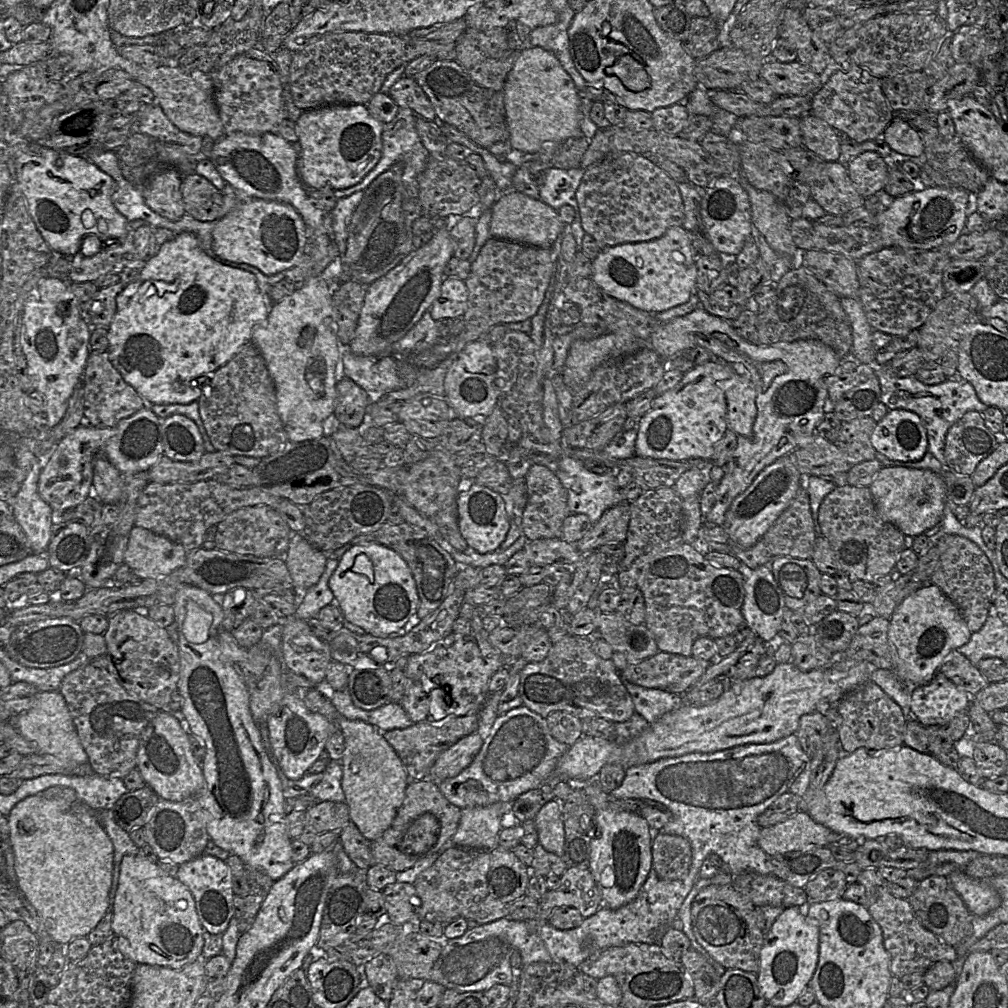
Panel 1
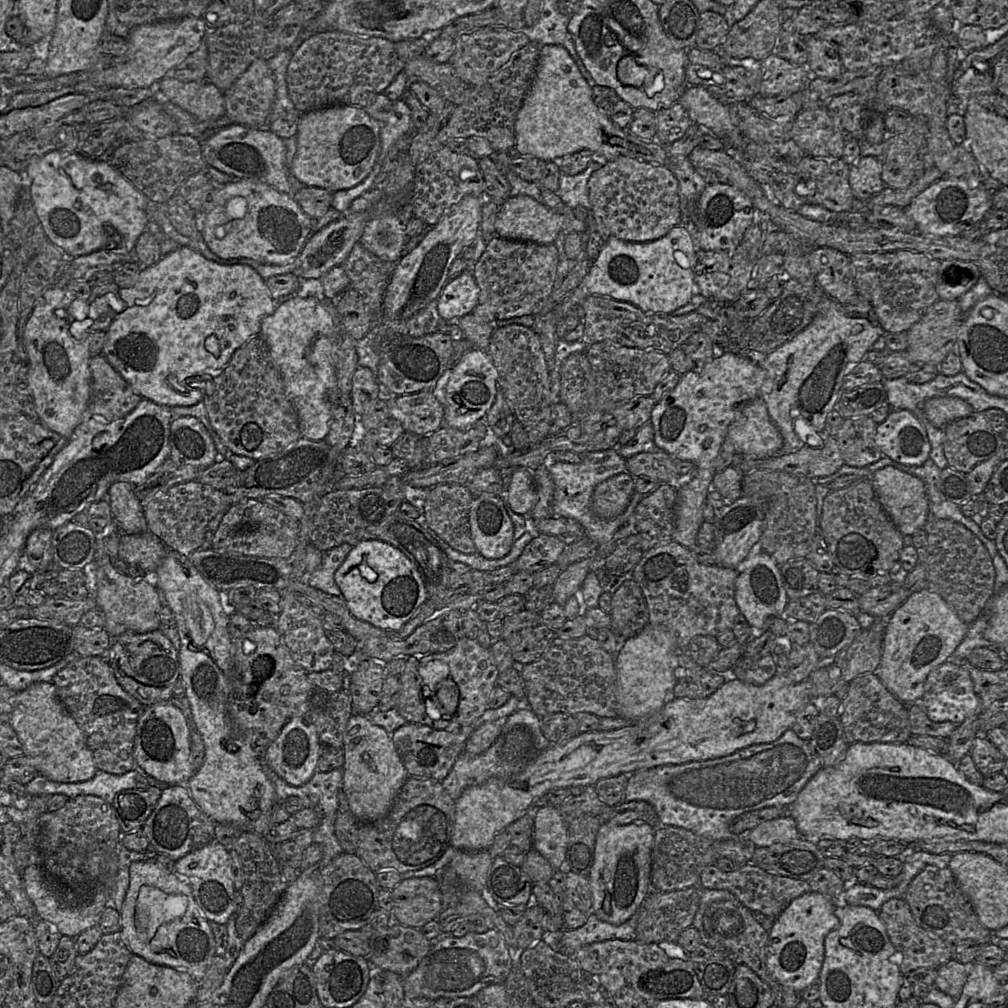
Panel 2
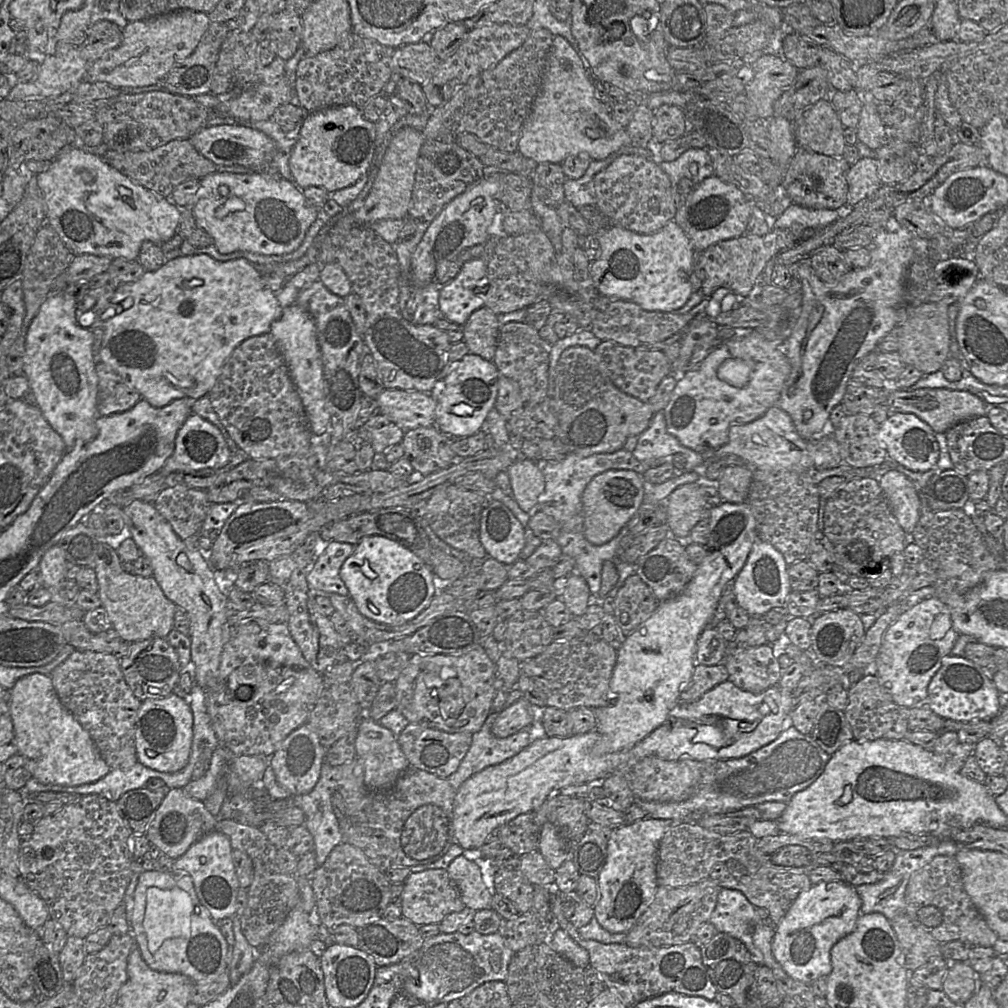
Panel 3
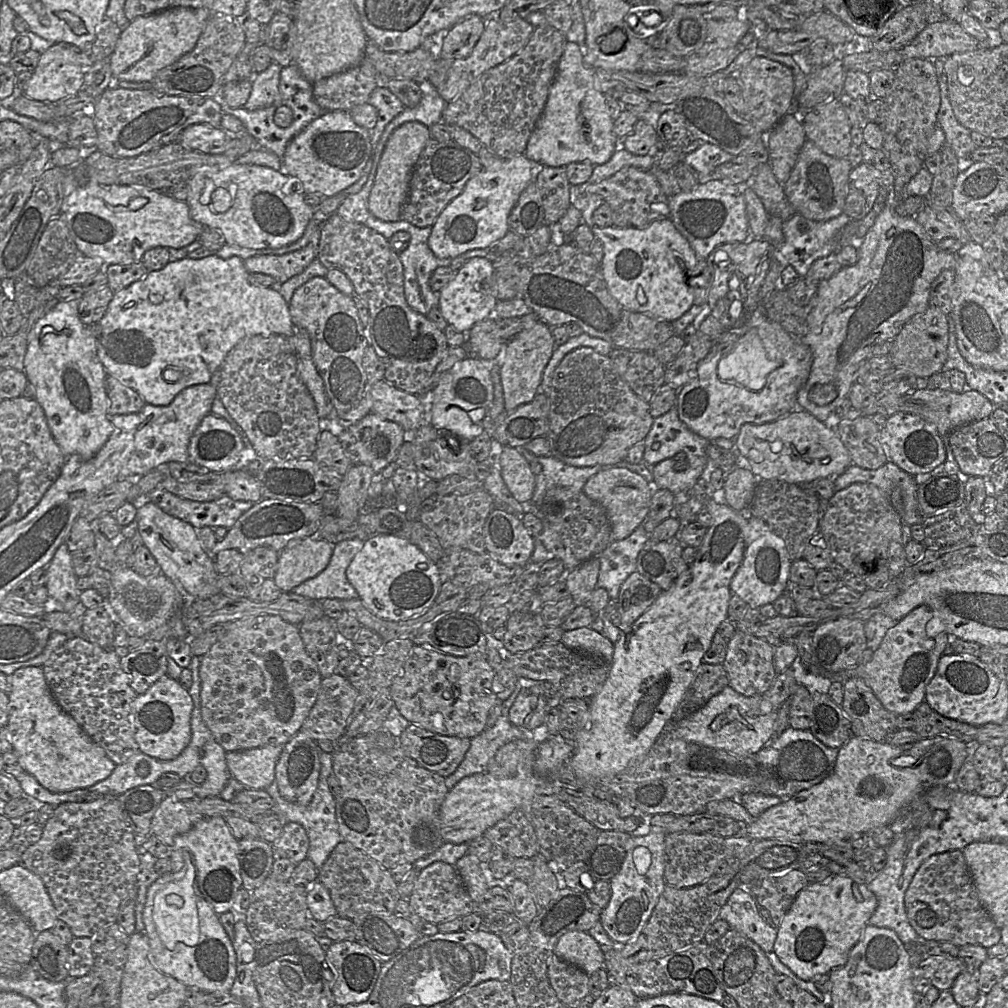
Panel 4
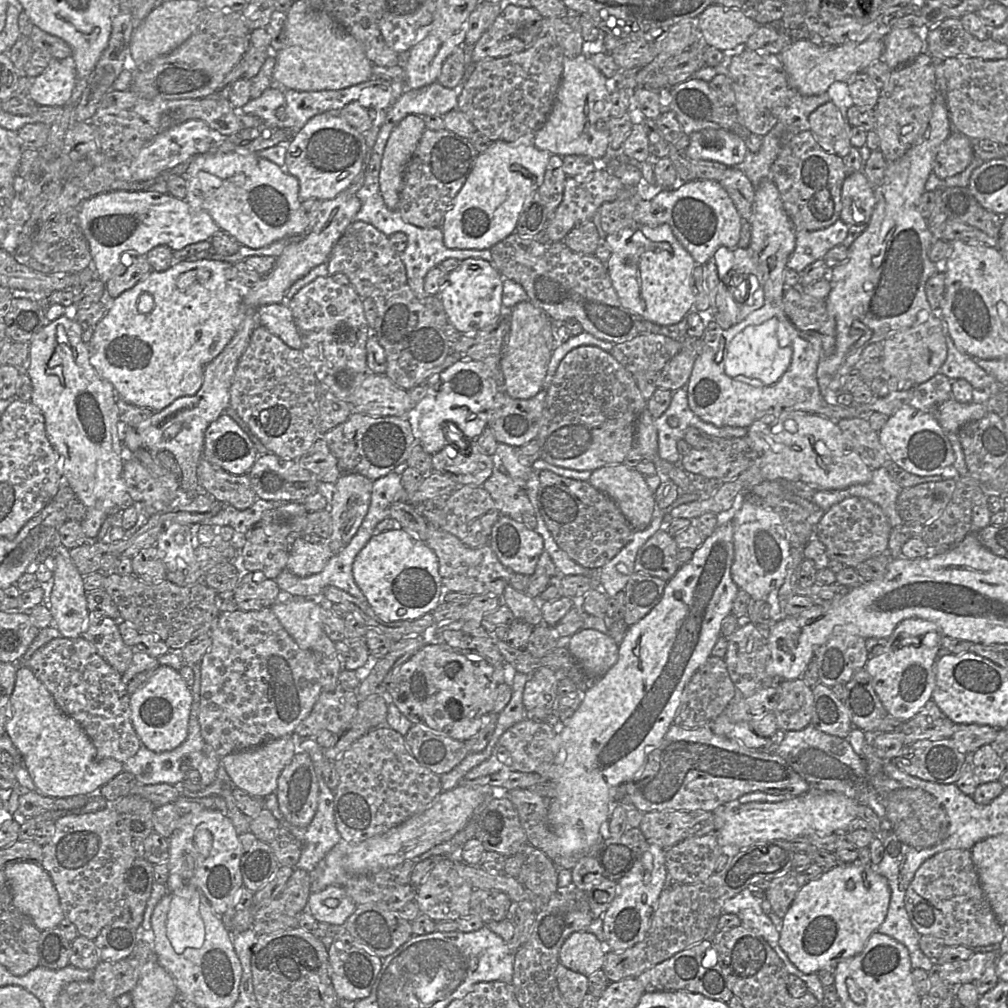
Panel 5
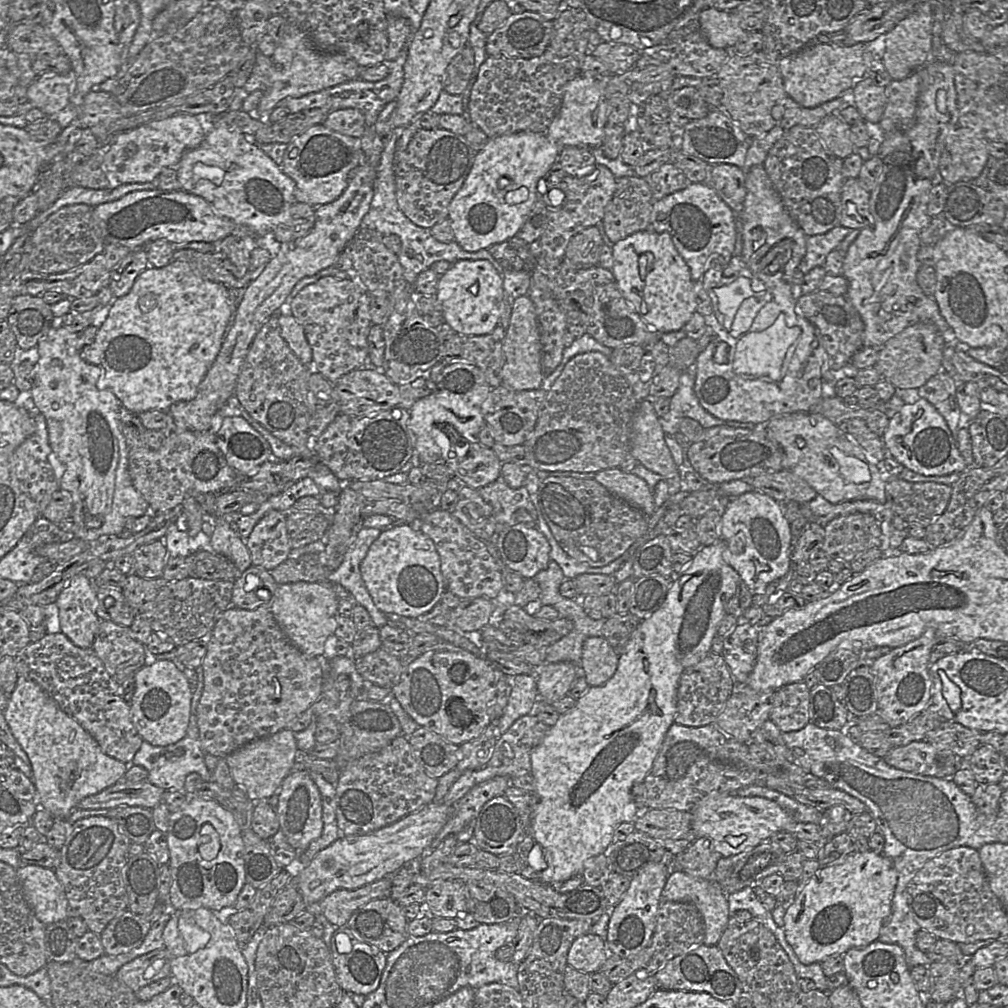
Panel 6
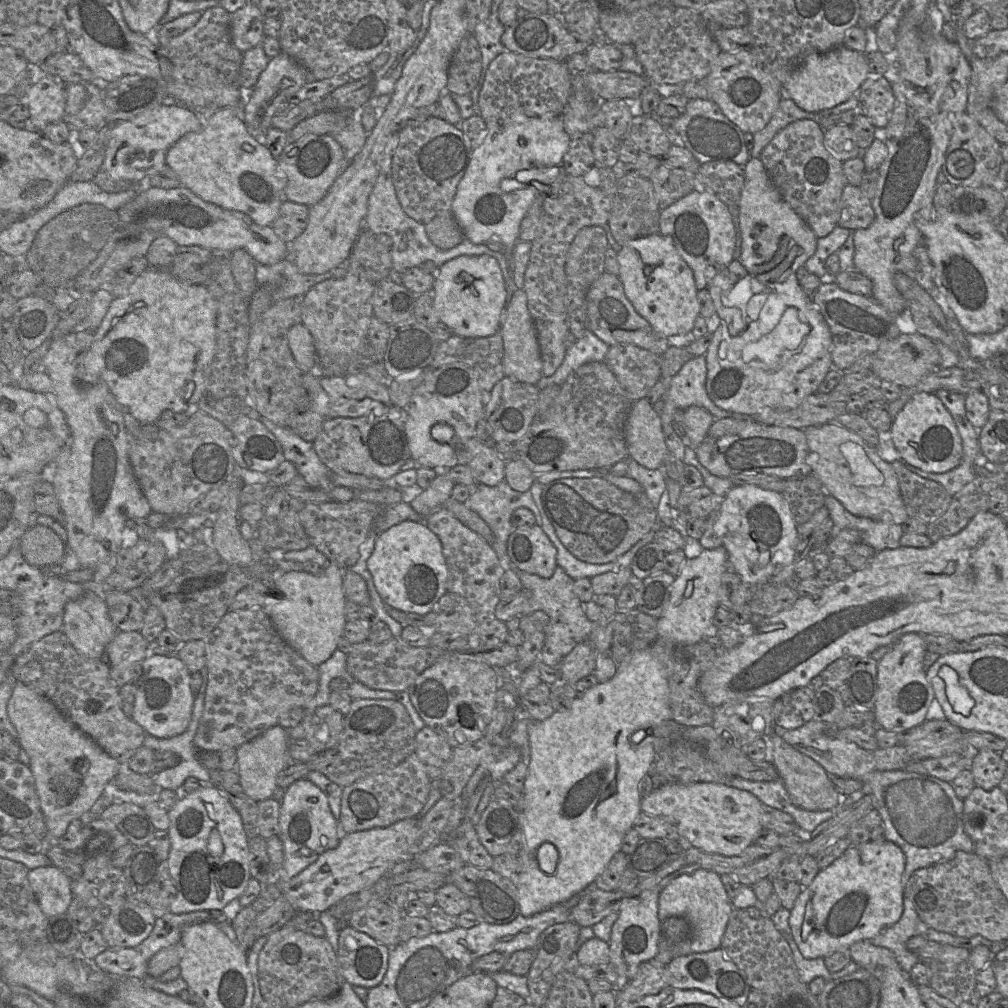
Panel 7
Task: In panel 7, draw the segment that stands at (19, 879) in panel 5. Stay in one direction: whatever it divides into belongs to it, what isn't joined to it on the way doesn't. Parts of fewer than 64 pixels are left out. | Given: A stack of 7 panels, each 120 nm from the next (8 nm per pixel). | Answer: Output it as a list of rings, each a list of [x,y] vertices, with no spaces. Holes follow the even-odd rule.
[[[53,865],[29,870],[28,880],[43,913],[48,917],[67,913],[73,900],[72,880]]]

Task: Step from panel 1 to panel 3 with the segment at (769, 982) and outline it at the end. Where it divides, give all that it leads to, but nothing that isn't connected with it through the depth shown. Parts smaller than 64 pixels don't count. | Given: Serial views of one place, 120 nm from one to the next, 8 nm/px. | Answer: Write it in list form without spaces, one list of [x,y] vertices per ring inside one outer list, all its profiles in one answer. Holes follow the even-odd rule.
[[[842,881],[820,882],[798,894],[776,926],[772,954],[793,979],[810,984],[832,971],[831,948],[854,931],[861,915],[861,899],[855,887]]]

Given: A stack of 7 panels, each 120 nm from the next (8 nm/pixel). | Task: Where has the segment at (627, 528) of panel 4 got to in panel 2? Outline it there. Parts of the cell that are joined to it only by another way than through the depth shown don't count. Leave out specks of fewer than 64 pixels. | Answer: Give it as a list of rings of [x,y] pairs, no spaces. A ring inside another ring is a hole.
[[[620,473],[596,486],[591,498],[591,510],[600,519],[614,519],[624,513],[634,493],[635,477]]]

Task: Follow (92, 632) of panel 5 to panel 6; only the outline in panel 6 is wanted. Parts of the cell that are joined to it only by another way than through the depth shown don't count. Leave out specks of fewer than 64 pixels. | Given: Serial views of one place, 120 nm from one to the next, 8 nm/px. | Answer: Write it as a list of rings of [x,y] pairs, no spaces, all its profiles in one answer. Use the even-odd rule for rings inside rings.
[[[101,620],[92,648],[118,684],[145,665],[145,646],[133,637],[130,627],[117,625],[112,621]]]

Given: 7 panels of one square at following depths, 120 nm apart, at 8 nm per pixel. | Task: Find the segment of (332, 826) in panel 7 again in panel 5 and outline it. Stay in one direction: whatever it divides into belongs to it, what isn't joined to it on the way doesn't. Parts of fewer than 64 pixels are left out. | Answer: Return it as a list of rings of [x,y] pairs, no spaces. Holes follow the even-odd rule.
[[[296,753],[282,770],[276,794],[279,809],[287,822],[297,827],[311,823],[318,806],[319,786],[307,753]]]

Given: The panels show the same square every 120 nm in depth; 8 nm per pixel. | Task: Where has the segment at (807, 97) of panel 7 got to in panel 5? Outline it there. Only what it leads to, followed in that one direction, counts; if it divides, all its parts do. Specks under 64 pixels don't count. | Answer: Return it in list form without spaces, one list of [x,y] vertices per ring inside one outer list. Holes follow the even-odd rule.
[[[883,39],[865,40],[846,45],[822,46],[810,40],[799,40],[780,54],[788,84],[805,96],[825,93],[834,82],[847,82],[857,73],[865,72],[873,62],[880,60],[884,50]]]

